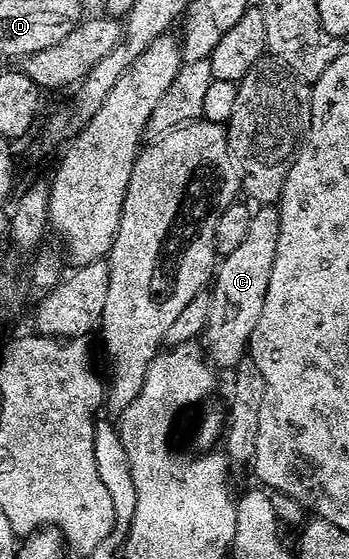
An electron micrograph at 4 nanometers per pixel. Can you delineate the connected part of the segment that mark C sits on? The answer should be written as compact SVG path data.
M261 206L256 209L251 218L251 223L247 225L247 234L243 238L243 242L235 250L231 250L231 254L227 254L218 263L215 269L215 275L211 281L211 291L209 297L211 298L211 314L207 314L207 322L205 323L205 330L203 333L203 347L211 357L212 363L218 369L232 370L240 360L246 359L247 349L249 347L249 339L255 330L255 322L259 322L259 314L263 314L263 298L267 298L267 282L271 282L271 266L275 266L275 246L279 246L279 222L281 221L280 211L273 206Z

